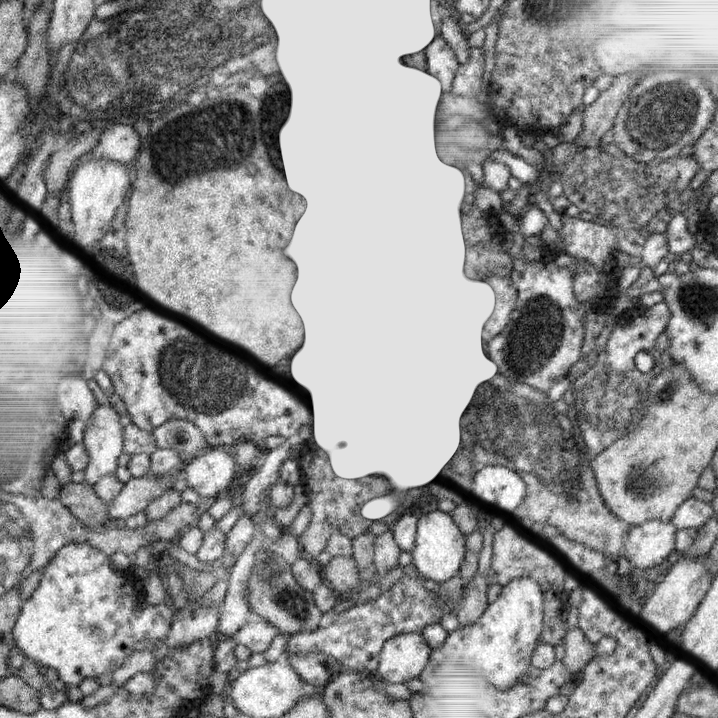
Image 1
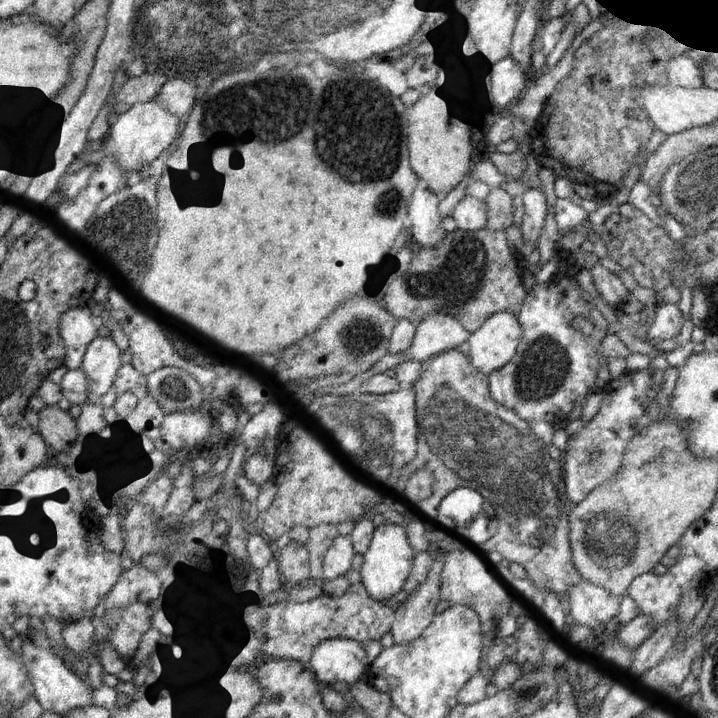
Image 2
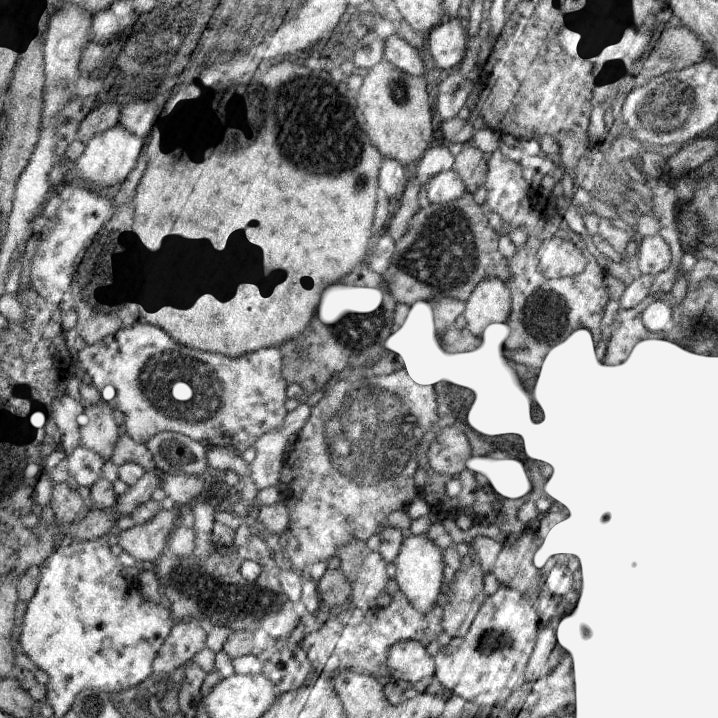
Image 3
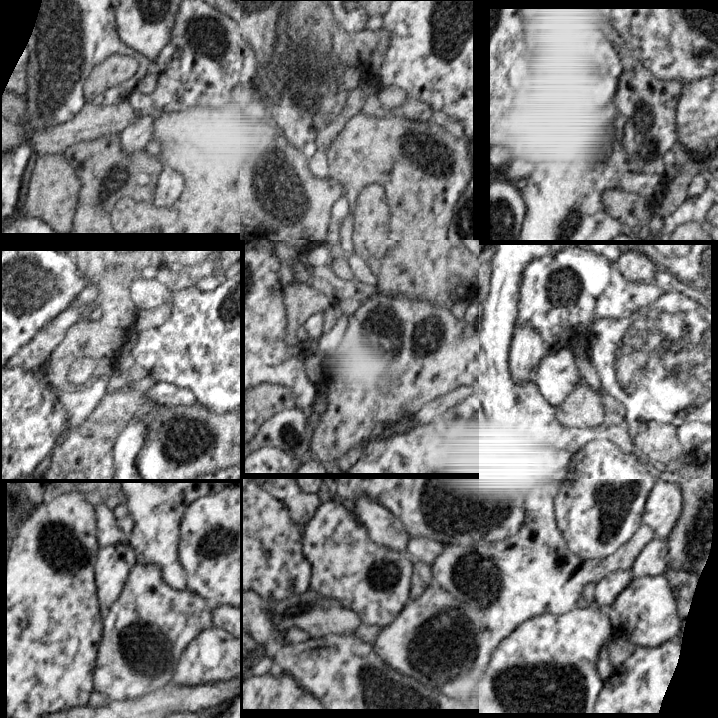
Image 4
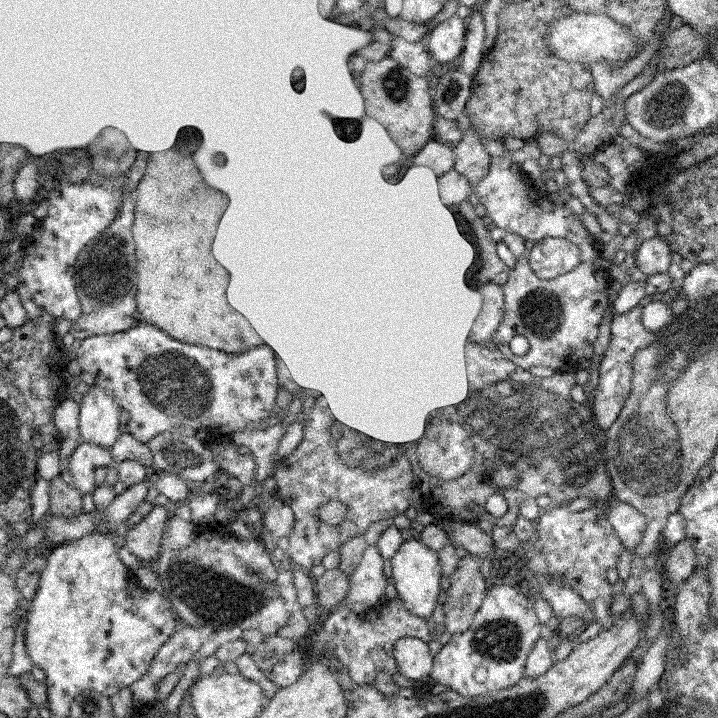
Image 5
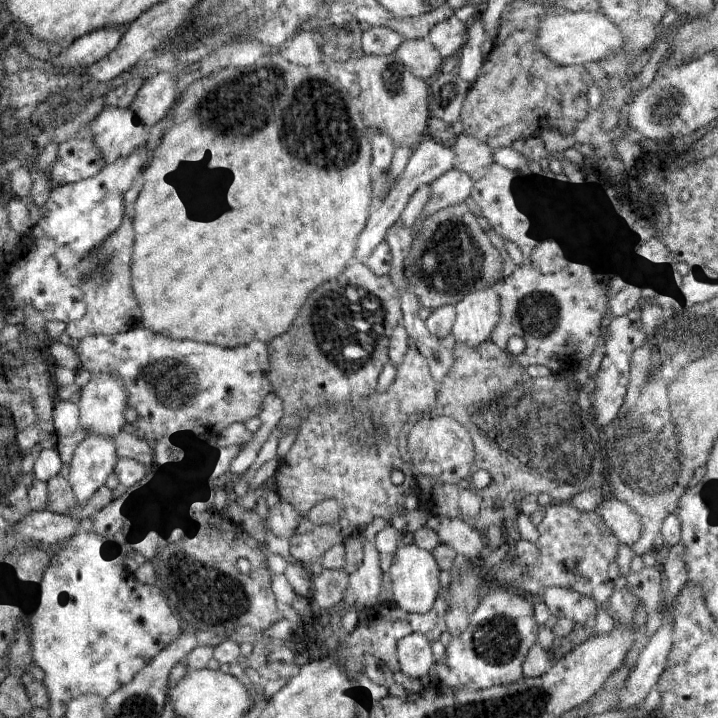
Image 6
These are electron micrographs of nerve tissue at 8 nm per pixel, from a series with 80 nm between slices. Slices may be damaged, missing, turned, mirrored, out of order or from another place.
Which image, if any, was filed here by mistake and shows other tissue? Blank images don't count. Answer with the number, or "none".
4

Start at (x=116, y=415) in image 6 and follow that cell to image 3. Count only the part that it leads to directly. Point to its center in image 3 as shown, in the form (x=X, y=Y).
(x=99, y=431)

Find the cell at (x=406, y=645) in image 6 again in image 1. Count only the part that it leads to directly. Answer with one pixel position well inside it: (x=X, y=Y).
(x=404, y=658)

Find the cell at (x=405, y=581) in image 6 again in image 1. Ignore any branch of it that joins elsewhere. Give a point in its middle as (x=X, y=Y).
(x=439, y=552)

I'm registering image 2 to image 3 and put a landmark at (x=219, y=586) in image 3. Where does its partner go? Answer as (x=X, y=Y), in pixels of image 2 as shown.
(x=184, y=538)

